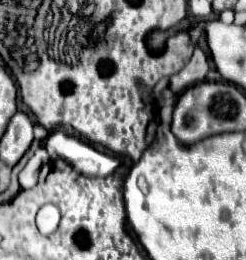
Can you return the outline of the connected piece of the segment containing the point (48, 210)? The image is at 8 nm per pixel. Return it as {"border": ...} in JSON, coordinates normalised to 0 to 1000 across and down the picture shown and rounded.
{"border":[[[183,788],[146,831],[146,865],[163,896],[199,904],[224,892],[248,846],[248,819],[220,788]]]}

